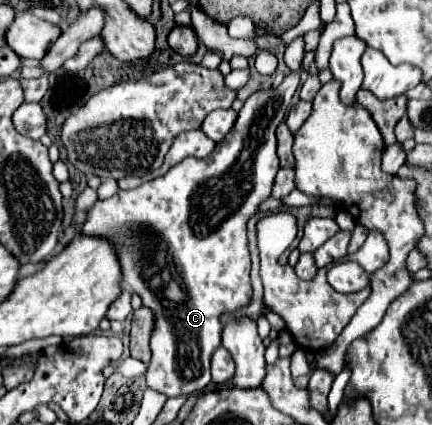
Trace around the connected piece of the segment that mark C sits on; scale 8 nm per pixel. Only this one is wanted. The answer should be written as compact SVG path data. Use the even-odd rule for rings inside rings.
M297 37L291 45L287 45L285 49L285 63L287 67L293 69L291 75L287 75L283 79L283 83L279 87L271 87L271 89L259 89L255 91L243 105L243 109L239 111L239 117L233 125L233 129L229 131L229 135L215 145L213 153L203 157L203 159L197 159L197 157L187 157L183 159L181 163L177 163L175 167L171 167L163 177L157 177L153 181L147 181L143 183L141 187L137 189L129 189L129 191L117 191L113 197L109 199L103 199L103 201L97 201L93 205L93 209L87 213L87 221L85 225L81 227L81 233L85 235L103 235L107 239L111 239L115 243L115 247L119 247L119 257L121 257L121 263L123 263L123 283L125 287L129 287L131 291L135 291L141 299L143 299L143 305L151 307L155 311L155 331L151 335L151 351L153 351L153 357L147 365L147 371L145 371L145 379L147 379L147 385L167 397L181 397L181 395L191 395L195 391L201 391L209 385L211 381L211 375L209 375L209 359L213 355L213 351L221 345L221 323L219 323L219 317L223 313L233 313L237 311L239 307L245 307L247 303L251 303L251 279L249 279L249 271L251 271L251 259L249 259L249 249L247 249L247 221L257 213L257 207L261 201L265 201L269 195L271 195L271 187L273 187L273 181L275 181L275 175L279 171L279 157L277 157L277 139L275 139L275 129L279 127L279 123L285 119L285 115L289 113L289 105L291 105L291 97L299 85L299 65L303 61L303 37Z

